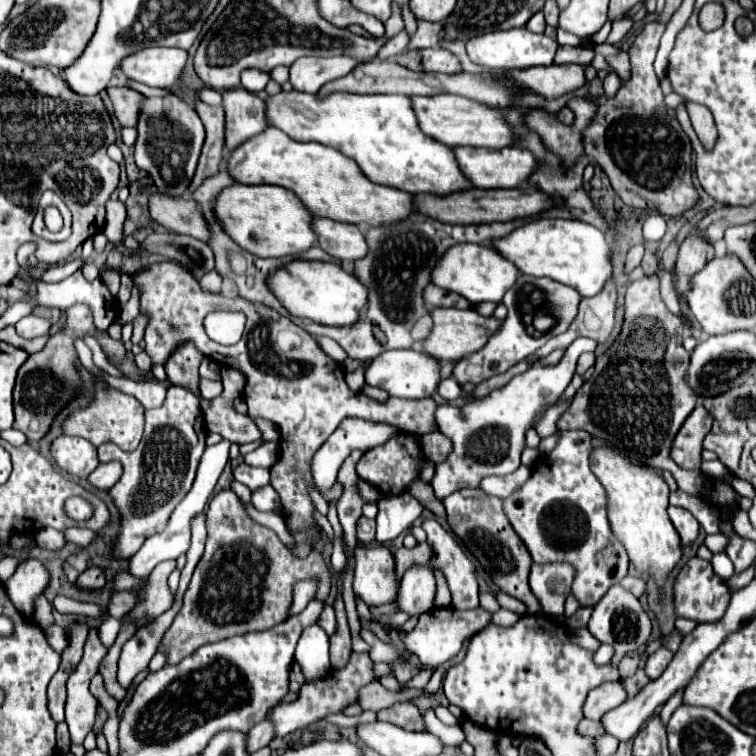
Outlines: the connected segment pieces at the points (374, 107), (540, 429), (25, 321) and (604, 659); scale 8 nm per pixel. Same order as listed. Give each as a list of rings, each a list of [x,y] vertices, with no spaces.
[[[281,91],[267,99],[267,119],[269,125],[279,127],[297,141],[317,141],[339,147],[339,151],[357,161],[373,183],[413,195],[429,193],[439,197],[473,189],[471,181],[459,169],[455,151],[421,131],[413,103],[405,95],[355,97],[335,93],[335,97],[327,97],[327,101],[319,101],[317,95]]]
[[[563,403],[563,405],[559,405],[559,407],[551,407],[551,409],[543,415],[543,419],[539,421],[539,425],[535,427],[537,433],[539,433],[539,437],[549,437],[549,435],[555,433],[555,429],[557,429],[555,423],[557,423],[557,419],[561,417],[563,409],[567,409],[567,405],[569,405],[569,403]]]
[[[31,313],[27,317],[23,317],[17,325],[15,325],[17,333],[25,339],[33,339],[33,337],[39,337],[39,335],[45,335],[49,329],[51,329],[51,319],[45,317],[45,315],[37,315],[37,313]]]
[[[601,643],[601,645],[599,645],[599,649],[595,651],[595,663],[609,663],[613,655],[615,655],[615,649],[613,649],[611,645]]]

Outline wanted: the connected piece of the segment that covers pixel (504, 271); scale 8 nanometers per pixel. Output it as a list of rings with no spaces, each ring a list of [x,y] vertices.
[[[459,243],[459,245],[453,245],[451,249],[447,249],[443,259],[435,267],[433,283],[441,289],[451,289],[453,293],[467,297],[473,305],[481,303],[481,301],[499,303],[503,299],[503,295],[515,285],[517,275],[519,275],[517,267],[491,245]]]

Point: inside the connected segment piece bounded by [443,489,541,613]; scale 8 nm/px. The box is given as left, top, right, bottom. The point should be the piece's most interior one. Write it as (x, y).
(479, 521)

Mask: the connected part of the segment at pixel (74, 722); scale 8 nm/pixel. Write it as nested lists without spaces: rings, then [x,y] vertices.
[[[97,629],[89,631],[85,641],[85,653],[71,673],[67,683],[67,705],[65,705],[65,723],[69,725],[71,743],[83,745],[85,735],[91,731],[95,723],[95,709],[97,699],[89,691],[89,681],[97,673],[101,659],[105,657],[107,649],[101,645],[97,637]]]

